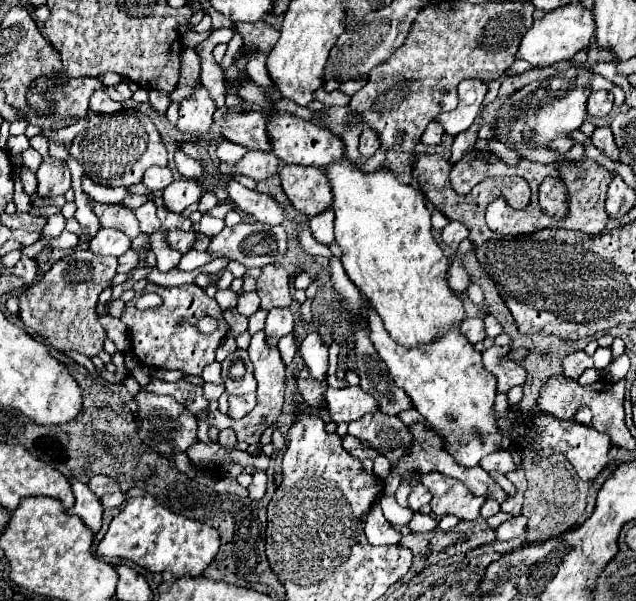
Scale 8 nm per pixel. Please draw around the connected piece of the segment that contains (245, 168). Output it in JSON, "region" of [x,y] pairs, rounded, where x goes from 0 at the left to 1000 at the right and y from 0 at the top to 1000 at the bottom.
{"region":[[[392,251],[369,278],[363,278],[357,271],[344,271],[344,285],[351,291],[376,285],[379,291],[401,298],[404,304],[429,295],[439,285],[439,278],[442,278],[442,268],[423,251]]]}

